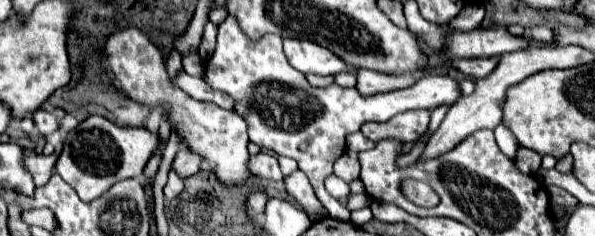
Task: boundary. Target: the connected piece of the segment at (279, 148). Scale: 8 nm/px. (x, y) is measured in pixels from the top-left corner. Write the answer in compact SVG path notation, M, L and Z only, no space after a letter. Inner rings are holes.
M227 16L225 22L219 24L217 48L215 48L213 56L209 56L209 60L205 62L203 78L213 90L225 92L233 98L235 112L249 126L251 142L259 144L261 148L269 148L269 150L277 152L279 156L289 156L289 158L297 160L299 168L309 176L317 198L329 210L329 216L339 218L339 220L349 220L349 210L325 190L323 180L325 180L325 176L333 174L335 160L345 152L345 136L357 132L363 122L371 122L371 120L385 122L385 120L389 120L395 114L405 112L405 110L437 108L437 106L443 106L443 104L451 106L463 96L461 86L459 86L457 80L453 80L449 76L439 76L439 74L425 74L421 80L417 80L417 84L413 84L405 90L393 90L393 92L375 94L375 96L369 96L369 98L361 96L355 88L341 88L337 84L331 84L327 88L313 88L307 82L305 74L301 74L299 70L289 66L289 62L283 54L283 38L281 36L269 34L269 36L261 36L261 40L249 40L249 36L245 36L245 32L241 32L241 28L237 28L237 20L233 20L233 16Z

